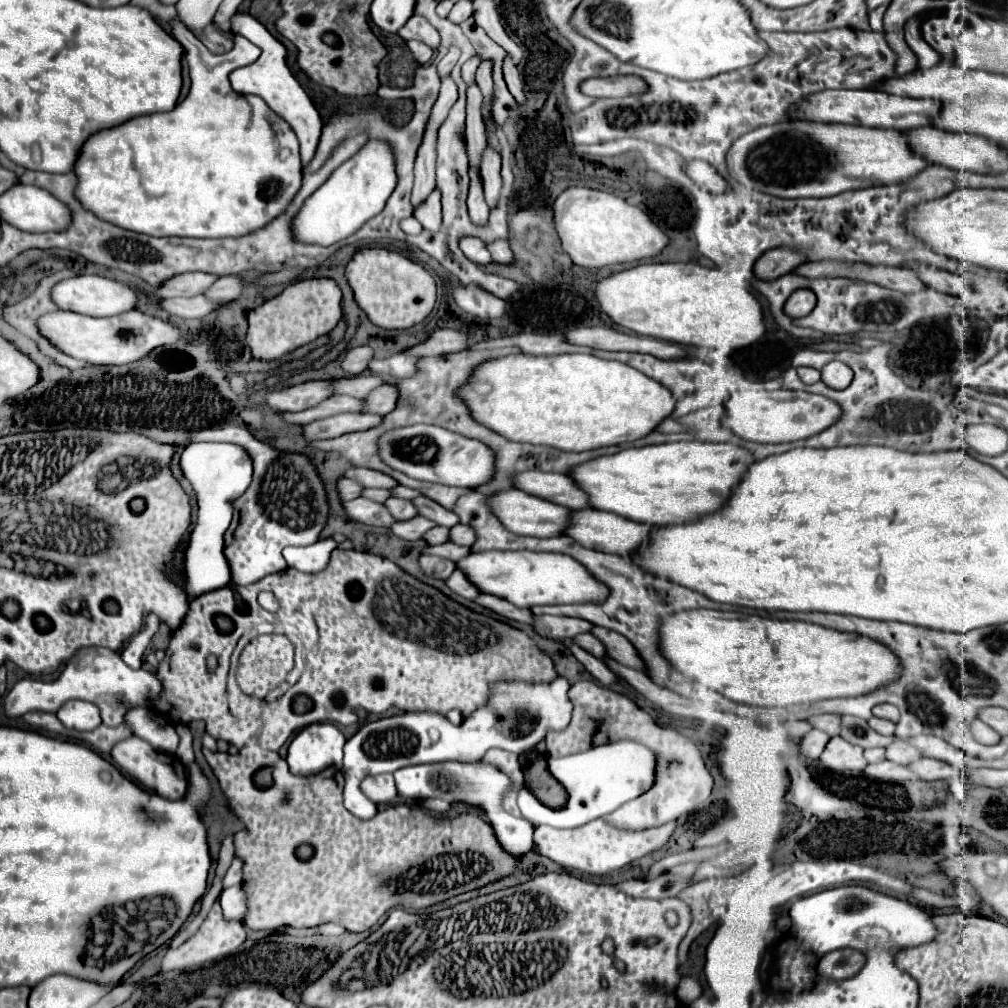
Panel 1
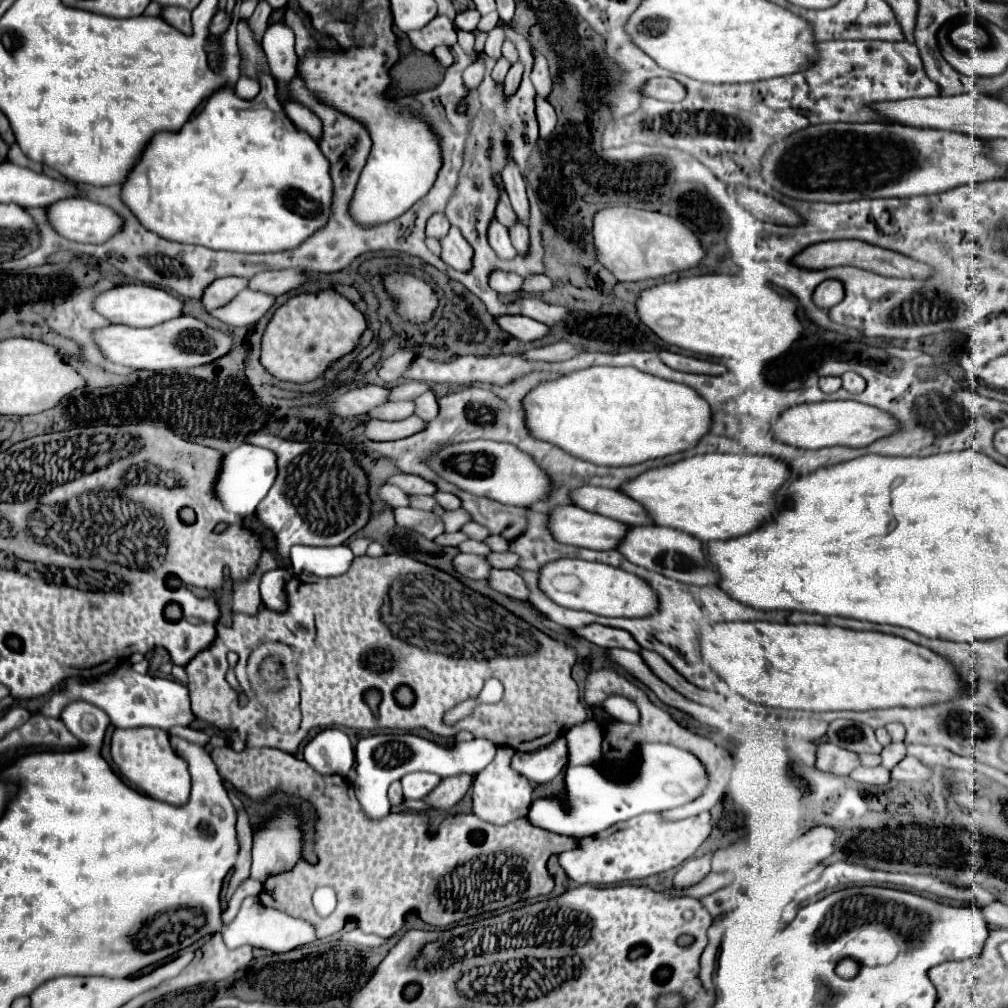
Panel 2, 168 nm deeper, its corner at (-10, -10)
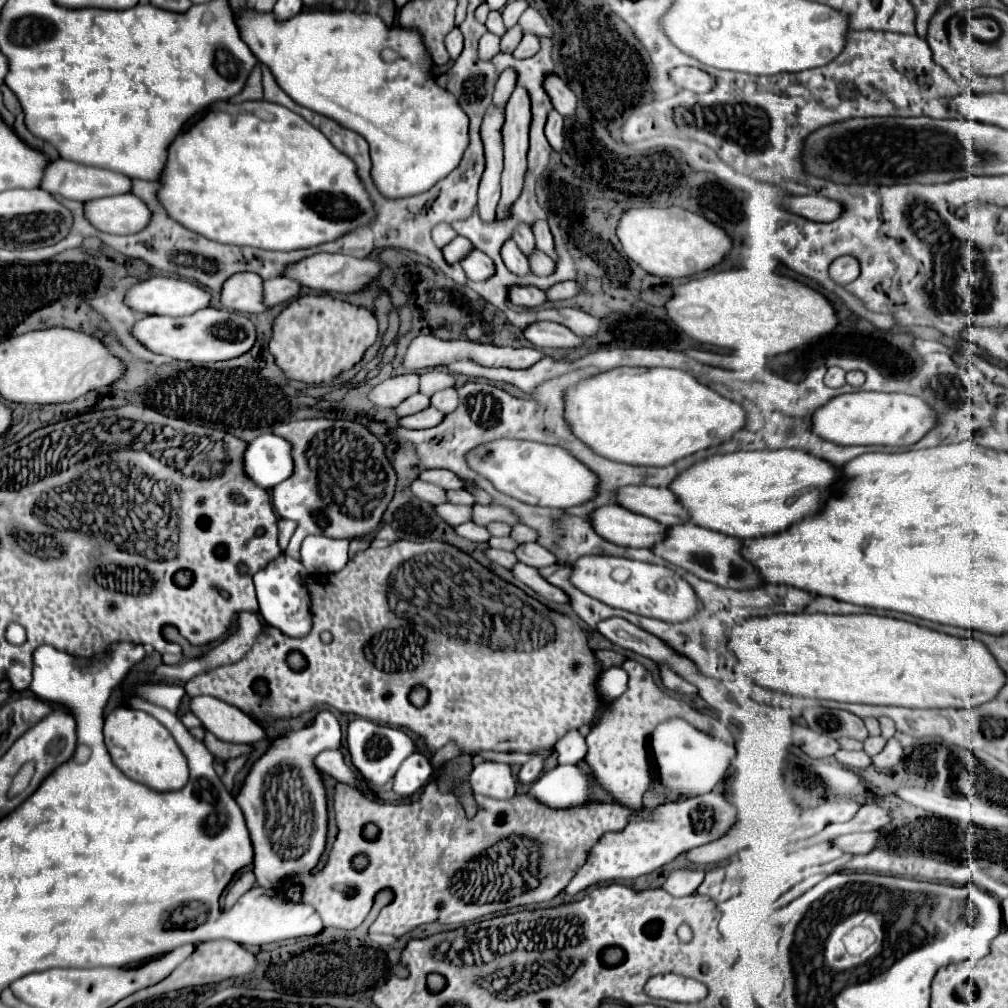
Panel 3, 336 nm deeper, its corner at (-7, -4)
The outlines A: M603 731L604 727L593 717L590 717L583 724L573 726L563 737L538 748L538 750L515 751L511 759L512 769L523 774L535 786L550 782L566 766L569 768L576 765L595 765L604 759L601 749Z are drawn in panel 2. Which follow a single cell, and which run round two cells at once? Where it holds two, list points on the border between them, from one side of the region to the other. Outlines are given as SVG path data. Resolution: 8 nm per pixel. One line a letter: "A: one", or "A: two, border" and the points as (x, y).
A: two, border (563, 736), (566, 742), (567, 765)

